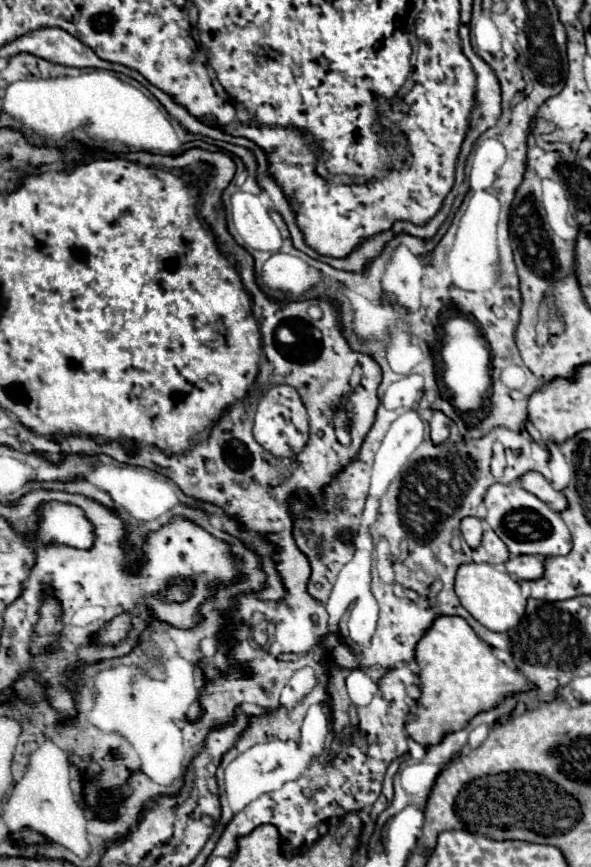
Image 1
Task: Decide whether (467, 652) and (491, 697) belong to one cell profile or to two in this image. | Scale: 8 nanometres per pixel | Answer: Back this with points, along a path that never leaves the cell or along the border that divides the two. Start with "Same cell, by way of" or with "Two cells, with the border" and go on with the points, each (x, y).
Same cell, by way of (473, 679)

